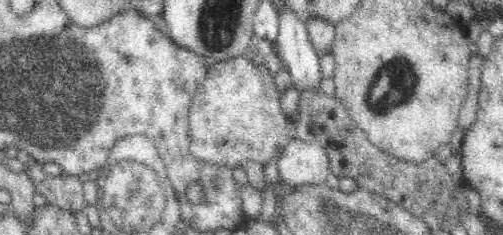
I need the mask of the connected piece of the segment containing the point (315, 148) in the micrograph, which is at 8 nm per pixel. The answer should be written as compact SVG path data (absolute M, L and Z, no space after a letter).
M301 138L291 139L279 165L279 180L289 189L320 185L331 174L330 159L325 147Z

